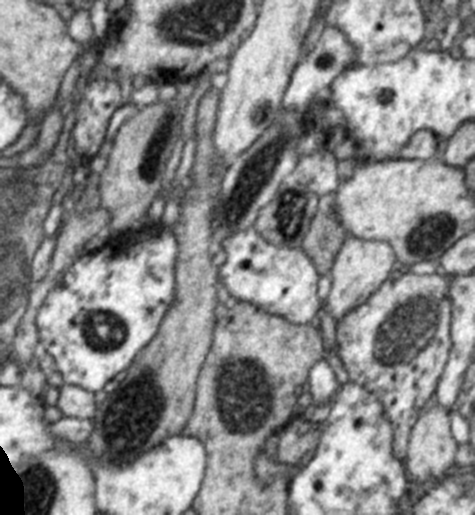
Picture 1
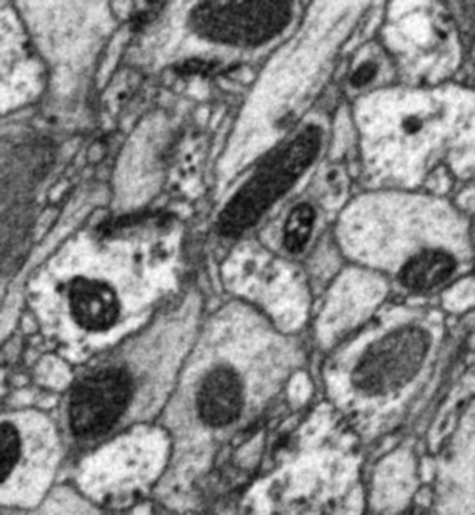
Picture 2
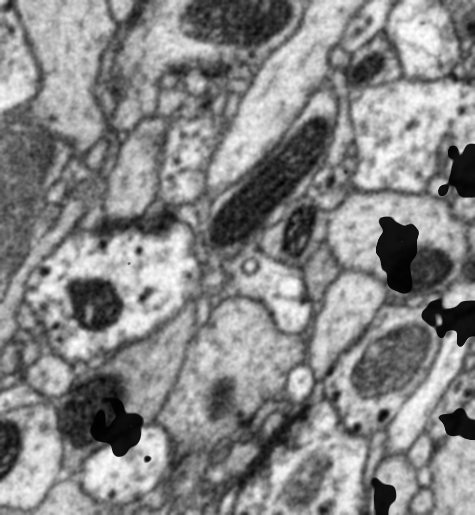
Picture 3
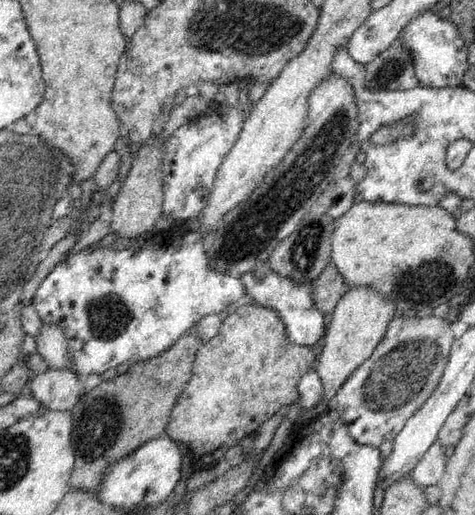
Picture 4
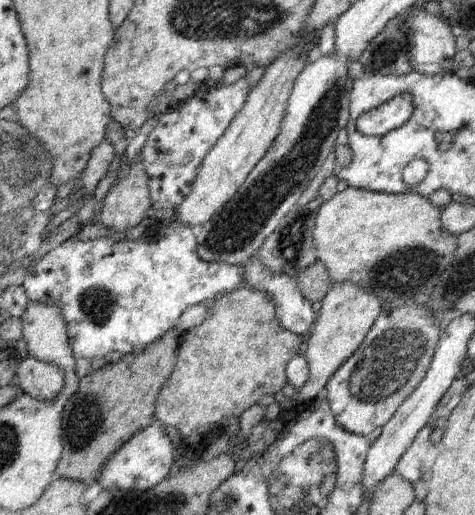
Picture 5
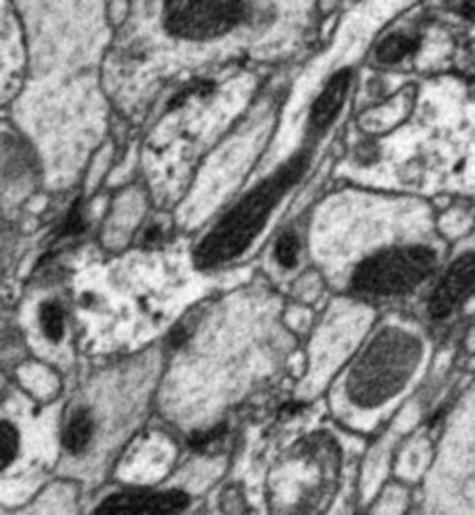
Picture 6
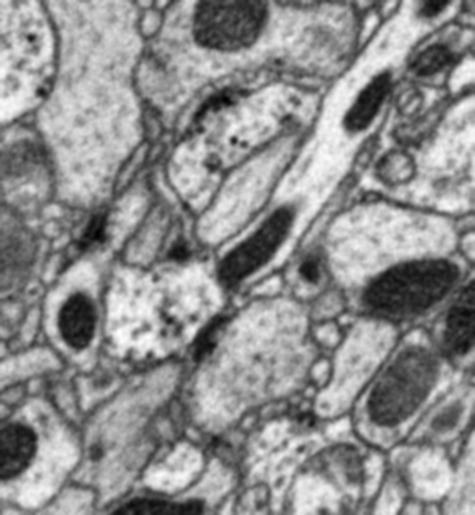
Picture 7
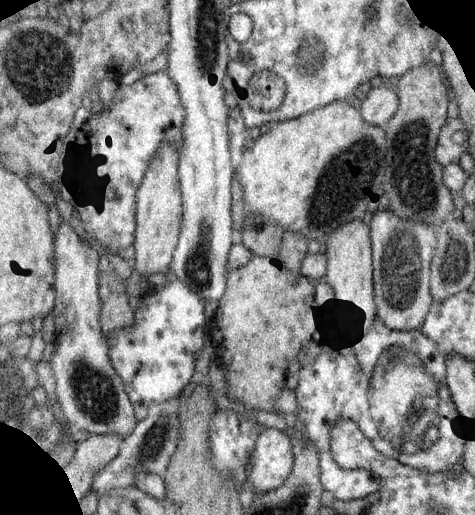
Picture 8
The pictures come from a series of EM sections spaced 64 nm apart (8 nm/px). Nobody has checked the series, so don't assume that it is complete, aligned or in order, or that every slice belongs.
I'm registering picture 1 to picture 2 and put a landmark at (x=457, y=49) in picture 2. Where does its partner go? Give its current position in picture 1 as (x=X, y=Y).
(x=417, y=14)

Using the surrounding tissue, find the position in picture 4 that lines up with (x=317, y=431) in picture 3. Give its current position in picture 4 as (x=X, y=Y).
(x=328, y=443)

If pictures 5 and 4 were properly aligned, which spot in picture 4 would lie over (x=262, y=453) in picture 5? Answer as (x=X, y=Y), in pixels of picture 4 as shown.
(x=273, y=465)

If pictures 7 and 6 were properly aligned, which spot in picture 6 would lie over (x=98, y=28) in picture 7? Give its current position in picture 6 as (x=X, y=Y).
(x=65, y=21)

